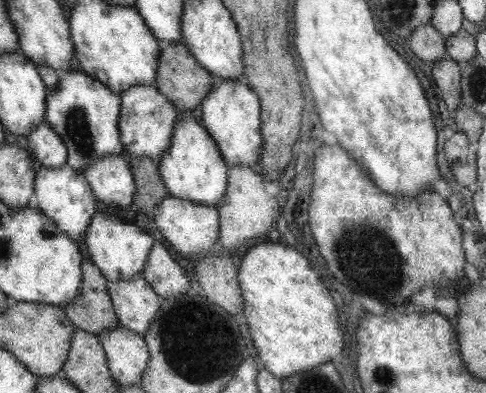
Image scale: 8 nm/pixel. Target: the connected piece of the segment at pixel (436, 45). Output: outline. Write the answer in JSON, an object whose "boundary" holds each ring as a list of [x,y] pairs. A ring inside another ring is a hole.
{"boundary":[[[423,25],[417,27],[411,34],[408,43],[410,50],[417,58],[425,60],[425,62],[435,62],[443,59],[445,56],[445,48],[443,48],[443,40],[439,38],[436,27]]]}

